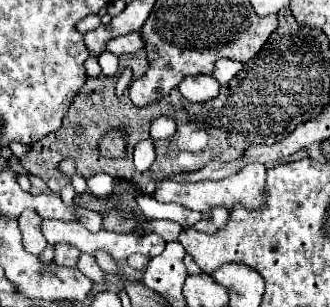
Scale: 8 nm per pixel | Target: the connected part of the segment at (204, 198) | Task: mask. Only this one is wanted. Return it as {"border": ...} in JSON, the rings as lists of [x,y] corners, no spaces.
{"border":[[[247,164],[239,174],[233,174],[223,180],[199,180],[199,182],[173,182],[171,178],[157,180],[155,186],[155,200],[157,202],[175,202],[189,210],[201,212],[203,220],[211,220],[213,206],[225,206],[231,210],[235,204],[243,204],[247,210],[263,210],[265,208],[265,166],[263,164]]]}

